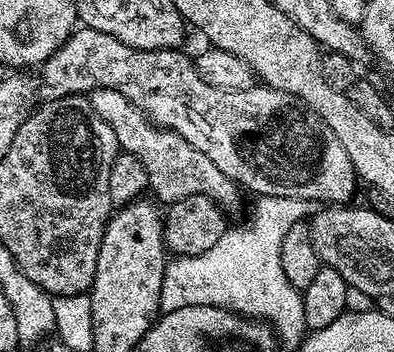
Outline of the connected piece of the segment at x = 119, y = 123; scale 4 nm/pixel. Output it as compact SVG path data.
M100 88L88 93L87 99L91 110L95 110L95 114L99 114L99 118L111 126L111 130L115 130L118 149L130 152L143 162L149 179L148 191L162 205L174 204L176 200L188 196L206 196L215 201L226 214L240 210L242 189L231 178L227 178L227 174L223 174L223 170L219 170L219 166L215 166L215 162L203 154L203 150L195 150L187 138L166 128L158 128L143 114L143 110L139 110L139 106L135 106L135 102L127 102L127 98L115 90Z

